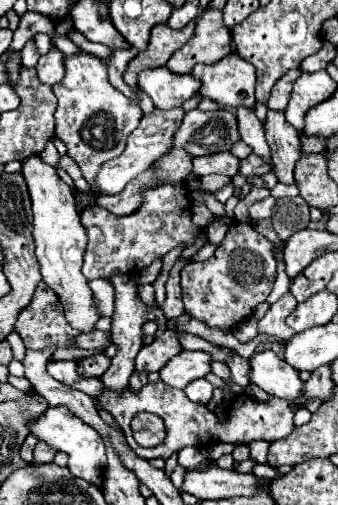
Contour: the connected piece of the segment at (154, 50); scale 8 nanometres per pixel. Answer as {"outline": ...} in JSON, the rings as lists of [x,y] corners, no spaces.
{"outline":[[[196,18],[192,22],[188,22],[184,28],[180,30],[172,30],[168,28],[166,24],[158,24],[152,28],[152,34],[150,34],[150,44],[144,52],[136,54],[126,72],[124,72],[124,82],[134,86],[136,84],[136,78],[142,70],[148,70],[148,68],[160,68],[160,66],[166,66],[170,54],[184,46],[192,34],[194,34],[194,26],[196,26]]]}

